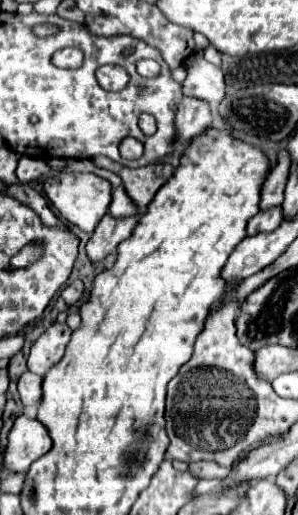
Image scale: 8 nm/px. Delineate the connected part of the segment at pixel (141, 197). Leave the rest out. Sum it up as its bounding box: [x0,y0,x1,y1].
[93,158,173,210]

